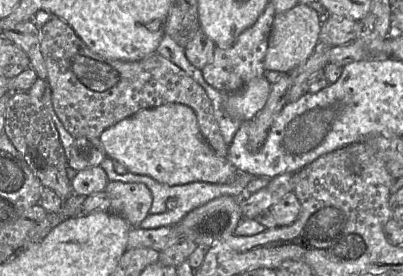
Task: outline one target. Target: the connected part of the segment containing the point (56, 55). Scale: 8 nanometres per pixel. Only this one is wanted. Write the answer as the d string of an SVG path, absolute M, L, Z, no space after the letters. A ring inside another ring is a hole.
M56 16L41 27L41 53L47 68L54 110L75 139L99 138L104 130L141 110L178 103L195 112L205 141L218 156L227 158L228 145L220 132L206 91L181 68L158 53L138 61L105 58L92 52L75 31Z

